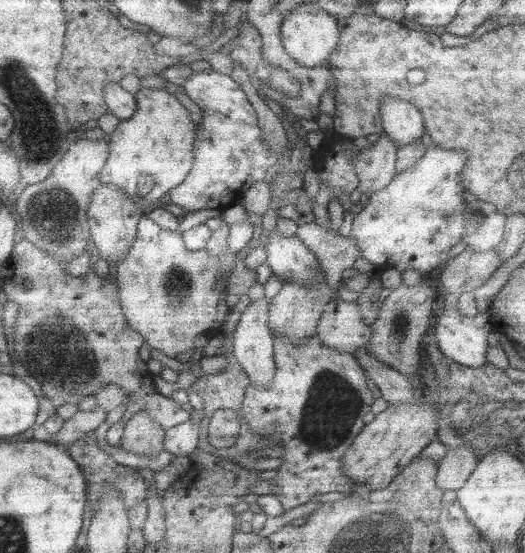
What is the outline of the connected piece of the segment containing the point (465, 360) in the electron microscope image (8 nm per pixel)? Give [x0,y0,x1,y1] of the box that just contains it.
[431,304,491,367]

